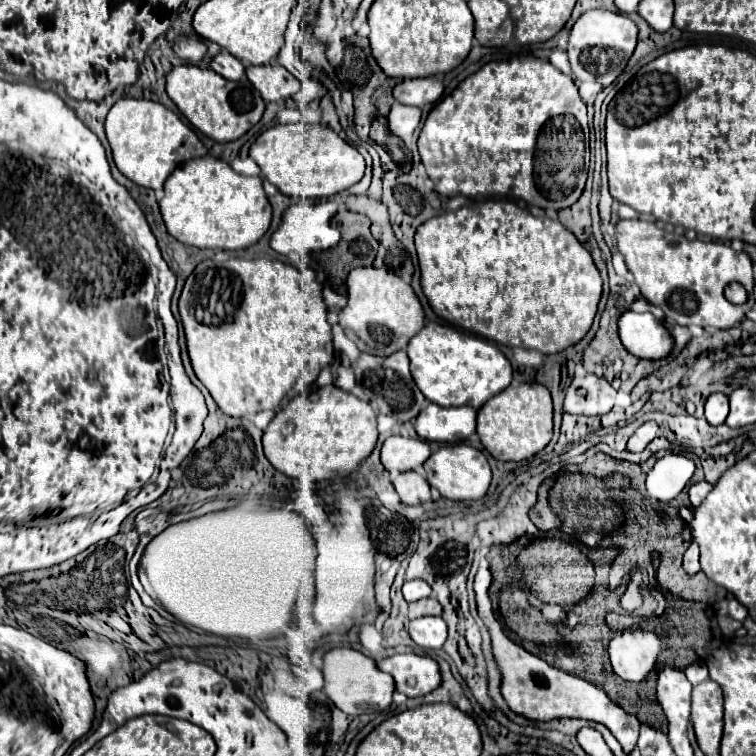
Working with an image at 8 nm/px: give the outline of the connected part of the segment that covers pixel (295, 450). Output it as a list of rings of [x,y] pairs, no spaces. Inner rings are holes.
[[[333,384],[319,386],[313,392],[297,394],[285,408],[277,410],[275,418],[262,436],[265,456],[279,472],[299,480],[319,482],[331,480],[333,476],[349,476],[351,470],[357,468],[359,462],[367,458],[375,448],[375,410],[367,402],[343,392]],[[313,392],[317,392],[317,400]],[[315,402],[321,402],[321,406],[317,406]]]

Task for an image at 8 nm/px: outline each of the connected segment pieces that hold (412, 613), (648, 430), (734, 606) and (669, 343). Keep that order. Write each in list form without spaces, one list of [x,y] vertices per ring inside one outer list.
[[[433,596],[409,604],[409,618],[411,618],[411,620],[413,620],[413,618],[419,618],[419,616],[429,616],[429,614],[431,614],[431,616],[441,614],[441,604],[439,604]]]
[[[645,422],[645,424],[641,424],[641,426],[637,428],[637,432],[629,438],[627,448],[629,448],[631,452],[641,452],[641,450],[657,436],[657,432],[659,432],[657,422]]]
[[[731,598],[731,600],[727,602],[727,614],[729,614],[731,618],[735,618],[735,620],[745,620],[745,618],[747,618],[747,608],[745,608],[741,602],[737,602],[735,598]]]
[[[633,310],[621,312],[619,338],[627,352],[647,360],[665,358],[673,348],[673,338],[669,330],[649,312],[645,314]]]

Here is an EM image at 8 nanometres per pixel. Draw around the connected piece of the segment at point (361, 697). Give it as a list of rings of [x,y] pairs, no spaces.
[[[331,648],[323,656],[323,692],[345,714],[359,714],[359,710],[385,710],[391,704],[395,682],[389,674],[375,666],[375,660],[353,648]]]

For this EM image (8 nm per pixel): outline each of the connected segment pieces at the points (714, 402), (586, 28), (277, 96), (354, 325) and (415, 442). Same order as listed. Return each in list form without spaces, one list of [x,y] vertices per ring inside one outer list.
[[[711,394],[705,404],[705,418],[711,426],[719,426],[725,422],[729,414],[729,400],[725,394]]]
[[[589,10],[585,12],[573,26],[569,36],[569,64],[573,74],[579,80],[595,80],[601,86],[609,86],[627,66],[635,44],[637,44],[637,26],[633,20],[611,20],[611,18],[627,18],[621,12],[609,10]]]
[[[247,62],[244,66],[249,67],[247,78],[265,102],[285,100],[299,90],[299,80],[279,64],[253,66]]]
[[[353,268],[345,280],[347,306],[341,310],[339,324],[349,340],[357,344],[361,352],[389,356],[407,348],[407,342],[423,328],[425,314],[413,288],[405,284],[397,274],[377,268]]]
[[[389,436],[381,448],[381,464],[387,470],[421,472],[425,476],[423,462],[429,458],[429,454],[431,454],[429,444],[421,438]]]

